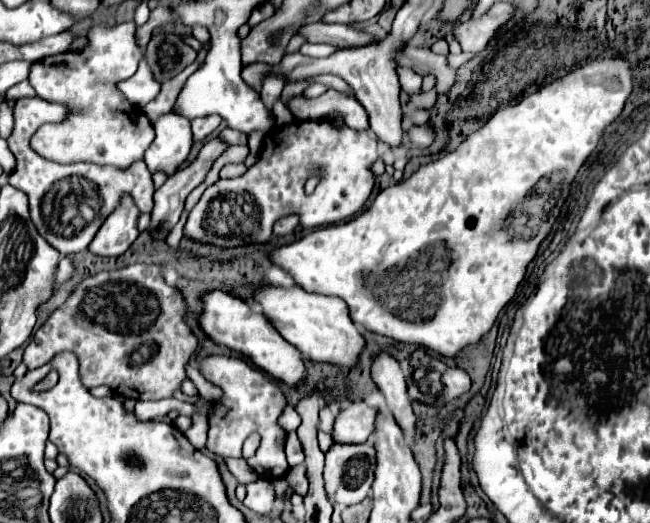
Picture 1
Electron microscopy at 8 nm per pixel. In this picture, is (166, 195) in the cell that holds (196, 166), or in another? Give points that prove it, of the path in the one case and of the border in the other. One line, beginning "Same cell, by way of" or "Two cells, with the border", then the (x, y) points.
Same cell, by way of (181, 182)

